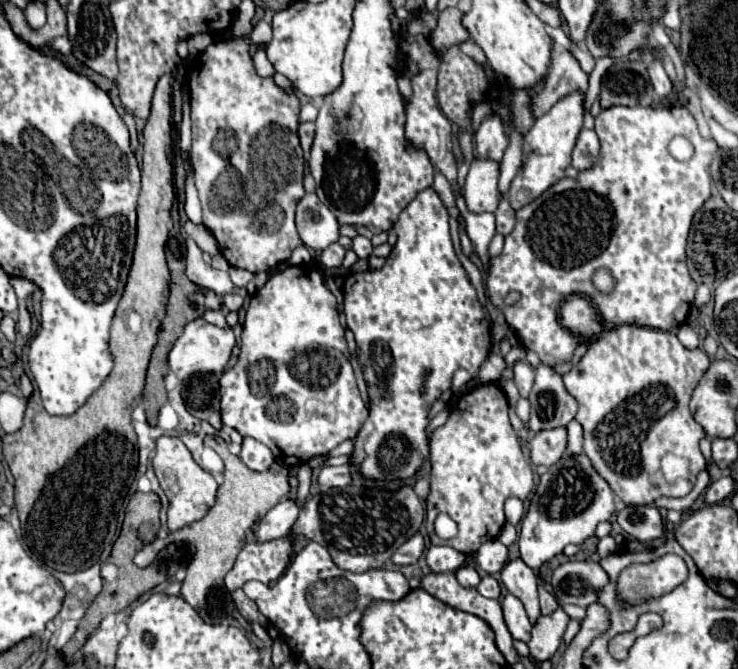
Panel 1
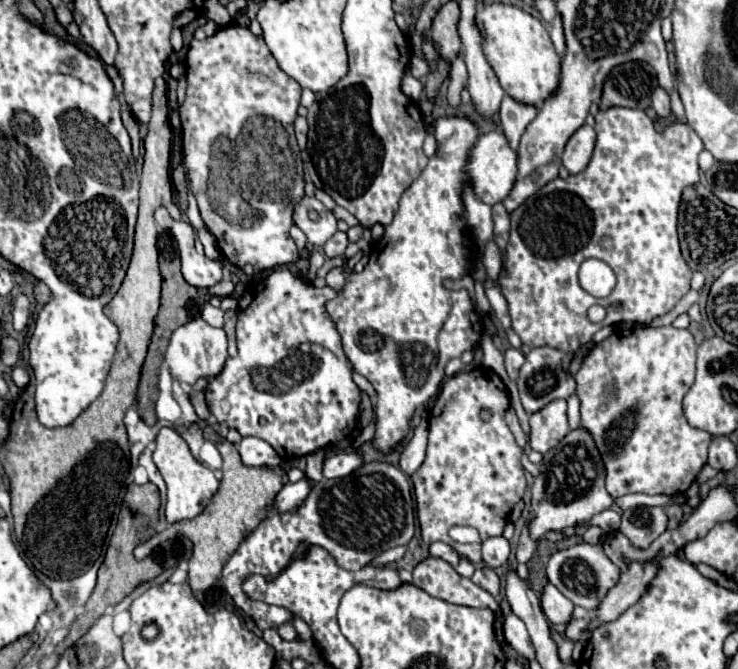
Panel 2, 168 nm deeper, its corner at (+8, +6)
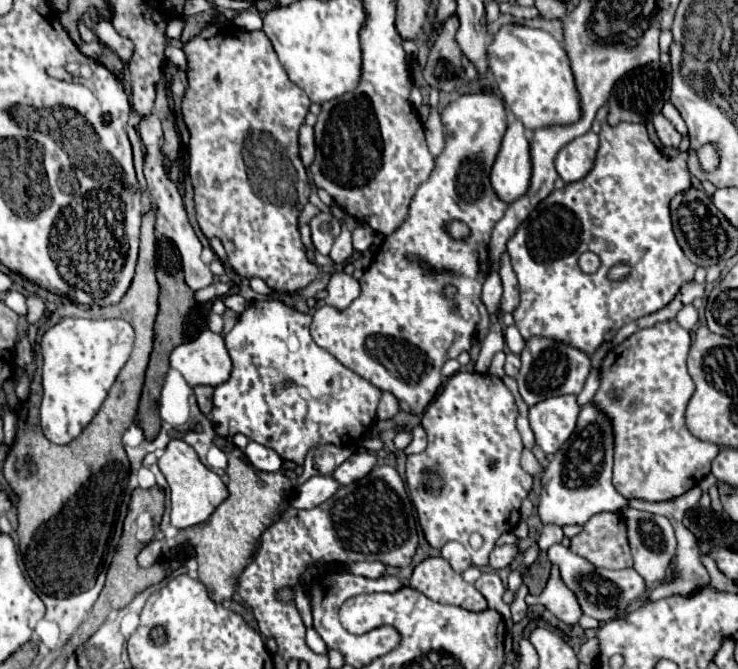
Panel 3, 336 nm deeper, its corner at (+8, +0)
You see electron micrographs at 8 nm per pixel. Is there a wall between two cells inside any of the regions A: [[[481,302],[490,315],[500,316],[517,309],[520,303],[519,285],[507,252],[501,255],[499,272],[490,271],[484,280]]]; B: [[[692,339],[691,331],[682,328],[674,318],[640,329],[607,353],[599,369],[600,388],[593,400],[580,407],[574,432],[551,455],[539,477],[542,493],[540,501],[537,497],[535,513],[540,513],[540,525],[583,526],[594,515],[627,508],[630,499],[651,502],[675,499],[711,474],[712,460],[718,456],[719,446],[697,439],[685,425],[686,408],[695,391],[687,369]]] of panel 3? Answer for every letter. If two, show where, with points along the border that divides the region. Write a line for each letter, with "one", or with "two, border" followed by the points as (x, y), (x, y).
A: two, border (499, 272), (502, 286), (499, 305), (501, 312)
B: two, border (593, 400), (611, 421), (613, 434), (612, 482), (615, 488), (628, 499)

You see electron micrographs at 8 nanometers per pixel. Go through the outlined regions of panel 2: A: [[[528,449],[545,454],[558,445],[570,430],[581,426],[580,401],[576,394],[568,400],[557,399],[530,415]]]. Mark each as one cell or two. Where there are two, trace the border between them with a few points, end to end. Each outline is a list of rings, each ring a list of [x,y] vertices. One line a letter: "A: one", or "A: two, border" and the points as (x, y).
A: two, border (567, 400), (566, 417), (568, 426), (571, 429)

